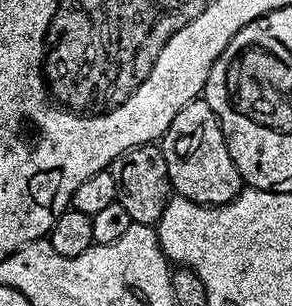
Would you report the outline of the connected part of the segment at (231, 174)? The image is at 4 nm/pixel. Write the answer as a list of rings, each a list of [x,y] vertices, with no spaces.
[[[202,98],[191,100],[169,122],[169,130],[161,137],[161,147],[165,166],[169,166],[169,182],[171,183],[174,195],[184,200],[192,200],[198,204],[210,204],[212,206],[222,206],[242,192],[245,185],[233,158],[229,154],[229,146],[223,137],[223,131],[219,125],[219,120],[213,114],[213,110],[207,101]]]

